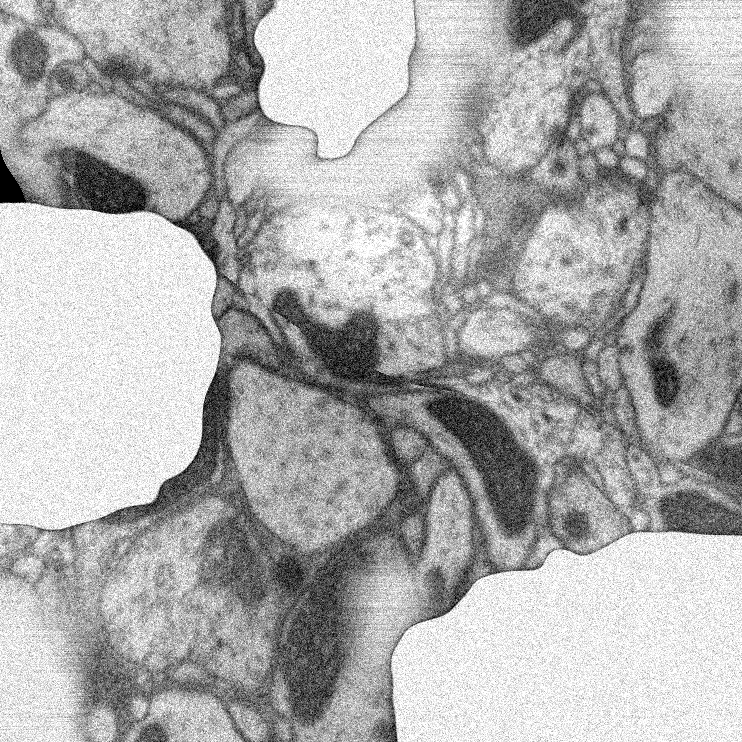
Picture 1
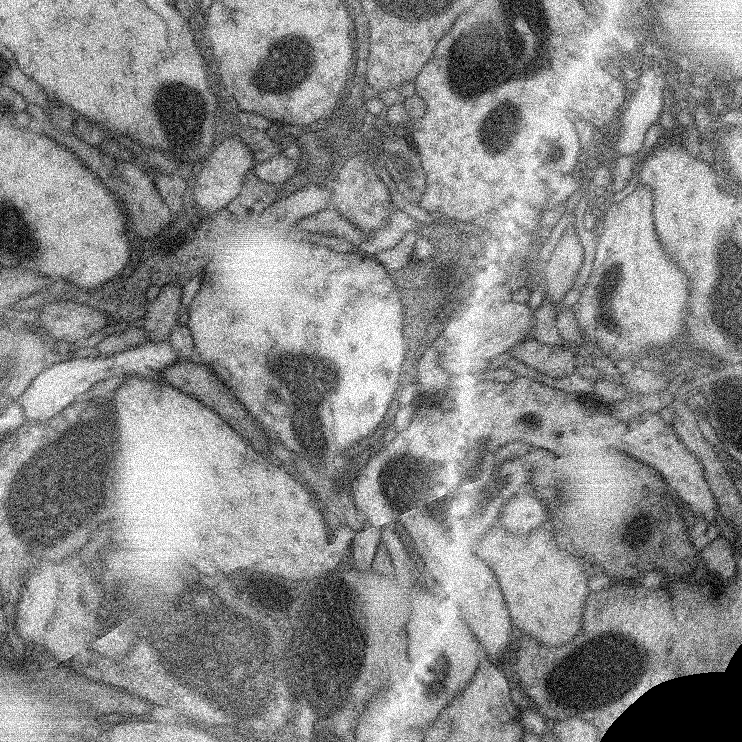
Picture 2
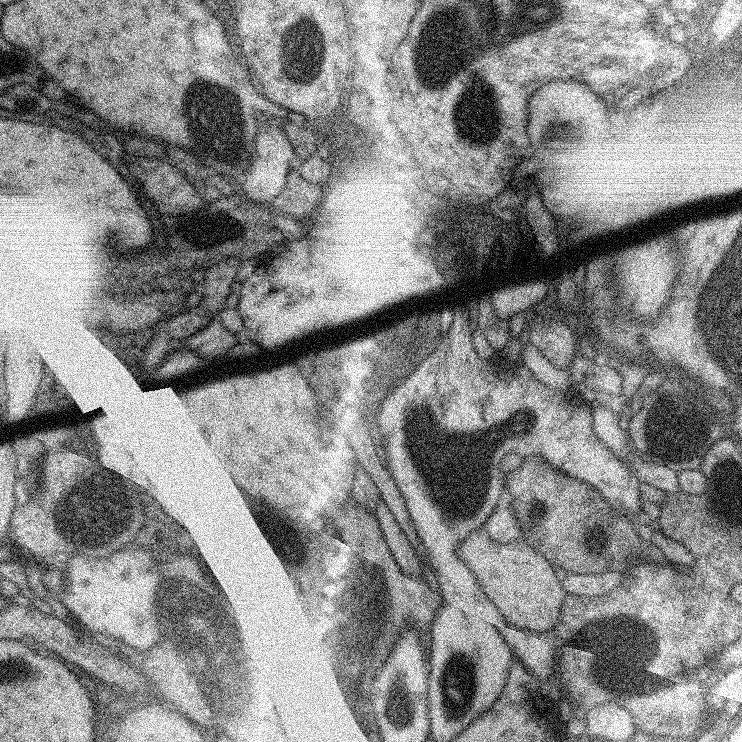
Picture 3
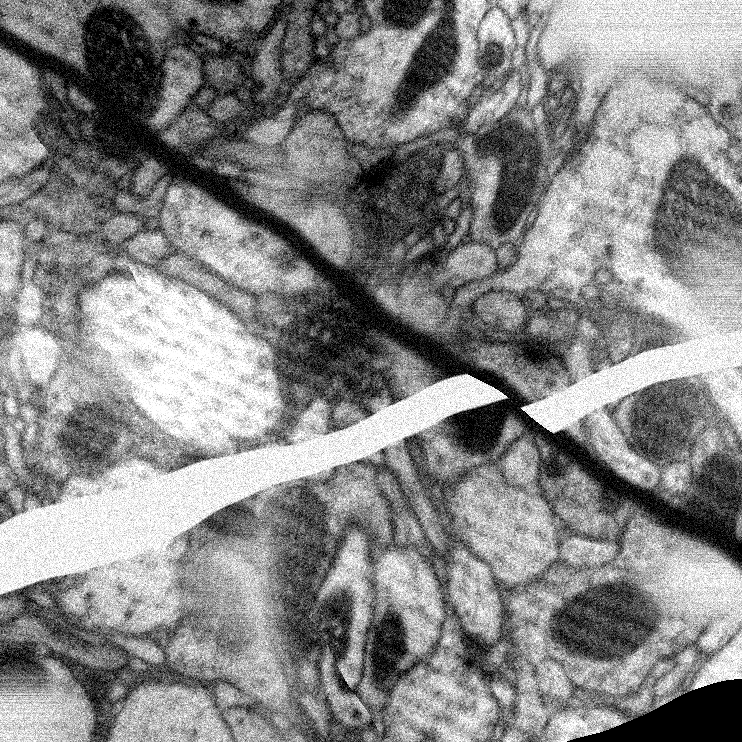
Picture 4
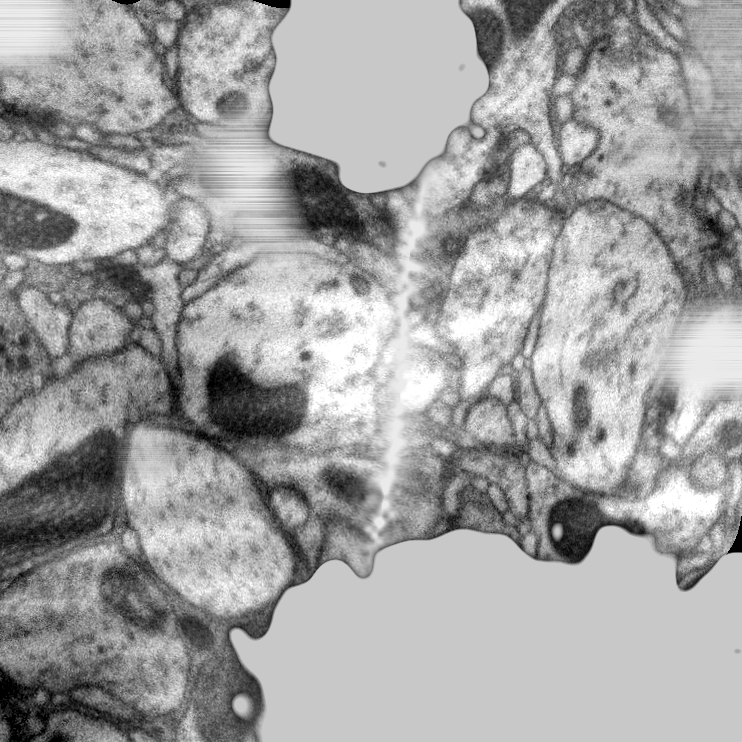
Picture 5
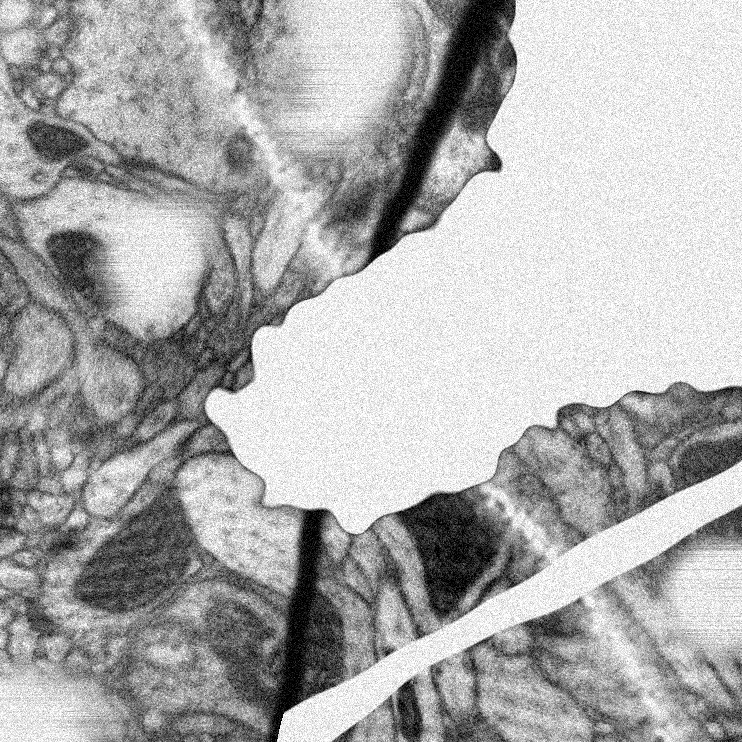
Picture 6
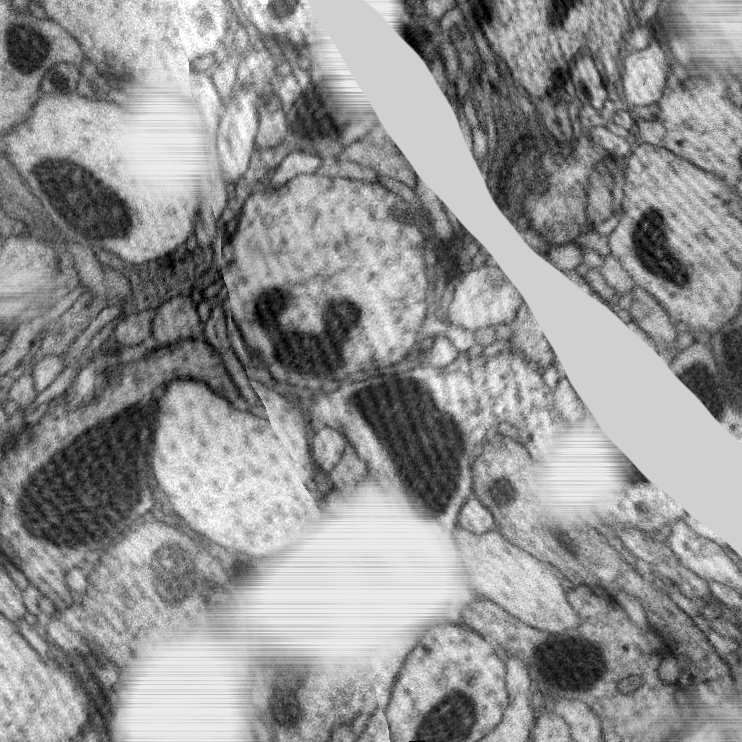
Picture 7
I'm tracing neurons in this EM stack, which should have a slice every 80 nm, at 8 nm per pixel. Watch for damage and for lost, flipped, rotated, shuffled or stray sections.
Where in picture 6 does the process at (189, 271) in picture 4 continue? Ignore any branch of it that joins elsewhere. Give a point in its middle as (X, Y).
(216, 436)

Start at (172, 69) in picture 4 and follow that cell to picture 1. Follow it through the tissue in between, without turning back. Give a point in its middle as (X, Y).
(243, 166)

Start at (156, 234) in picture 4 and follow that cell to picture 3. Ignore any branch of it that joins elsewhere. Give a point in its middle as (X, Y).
(213, 342)

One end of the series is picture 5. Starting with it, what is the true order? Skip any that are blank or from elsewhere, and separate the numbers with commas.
5, 1, 7, 6, 2, 3, 4

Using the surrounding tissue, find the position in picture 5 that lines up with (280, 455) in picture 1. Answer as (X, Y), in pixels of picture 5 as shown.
(171, 512)

